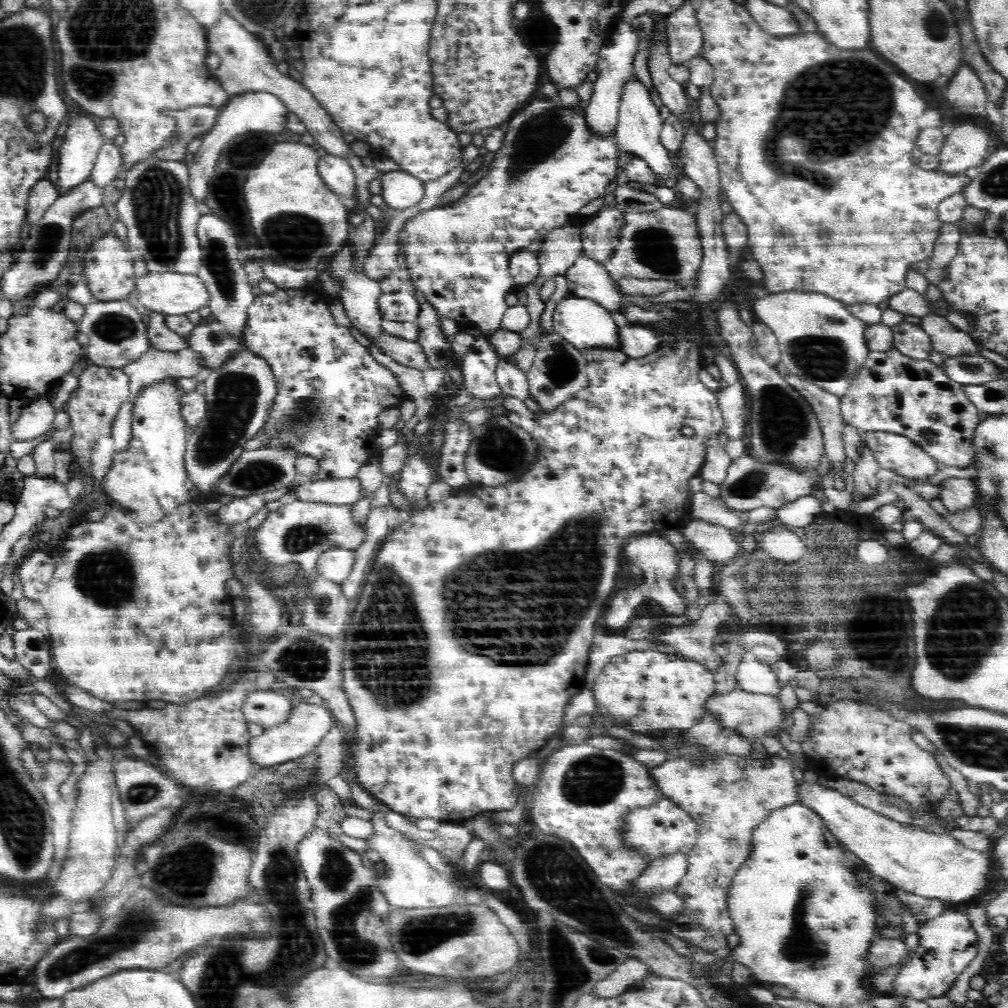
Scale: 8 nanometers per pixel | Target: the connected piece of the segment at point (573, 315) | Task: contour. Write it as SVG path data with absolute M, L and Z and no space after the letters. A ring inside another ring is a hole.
M565 298L556 305L552 318L553 332L577 346L581 351L587 347L619 348L614 315L601 304L584 298Z

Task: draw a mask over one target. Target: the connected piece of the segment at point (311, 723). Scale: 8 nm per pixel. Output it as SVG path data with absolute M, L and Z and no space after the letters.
M302 702L296 708L292 707L284 722L264 729L258 736L250 736L246 740L246 757L256 770L278 766L304 754L314 753L316 744L322 740L322 736L331 728L333 717L324 705L310 705Z

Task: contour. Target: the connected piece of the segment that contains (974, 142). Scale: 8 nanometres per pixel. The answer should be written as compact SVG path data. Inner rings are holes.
M974 122L954 127L938 150L938 167L934 173L942 177L962 177L966 170L984 161L991 140L987 131Z

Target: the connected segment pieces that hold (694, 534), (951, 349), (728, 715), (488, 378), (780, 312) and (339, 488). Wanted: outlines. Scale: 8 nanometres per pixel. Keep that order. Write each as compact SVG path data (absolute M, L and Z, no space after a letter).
M702 520L694 521L692 525L692 529L682 533L682 536L706 560L724 566L736 560L741 554L735 531Z
M929 313L920 325L929 334L931 346L944 356L980 352L971 333L956 328L945 316Z
M740 688L722 698L713 696L708 702L708 708L720 715L726 729L741 733L750 742L771 736L771 731L783 720L779 700Z
M478 335L471 351L459 362L463 375L462 387L476 398L491 399L500 394L494 376L500 360L497 352L484 341L484 337Z
M774 293L757 299L752 313L776 335L781 370L788 370L836 396L846 394L869 351L864 341L865 322L847 311L843 303L824 294Z
M357 476L346 478L312 478L300 482L292 497L318 502L354 504L366 496L365 488Z

